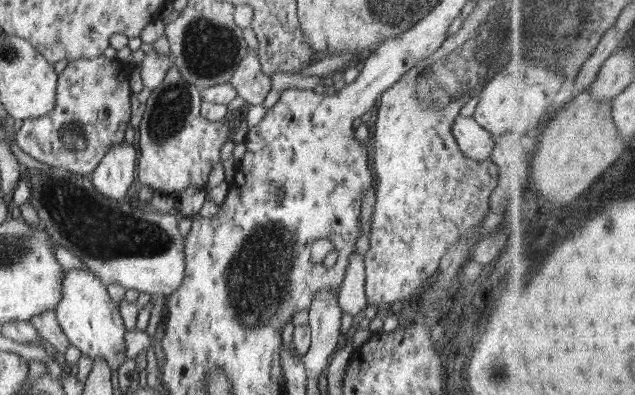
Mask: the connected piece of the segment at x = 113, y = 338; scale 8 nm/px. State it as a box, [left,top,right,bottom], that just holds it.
[54,269,126,372]

